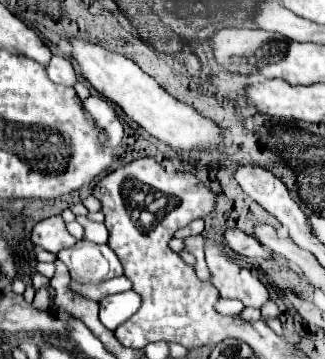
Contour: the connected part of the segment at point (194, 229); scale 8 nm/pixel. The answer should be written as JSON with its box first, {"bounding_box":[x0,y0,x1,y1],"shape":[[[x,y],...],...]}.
{"bounding_box":[175,219,203,239],"shape":[[[195,219],[195,221],[191,221],[187,227],[177,229],[177,231],[175,231],[175,237],[183,239],[183,237],[187,237],[187,235],[201,235],[201,231],[203,231],[203,221],[201,221],[201,219]]]}

